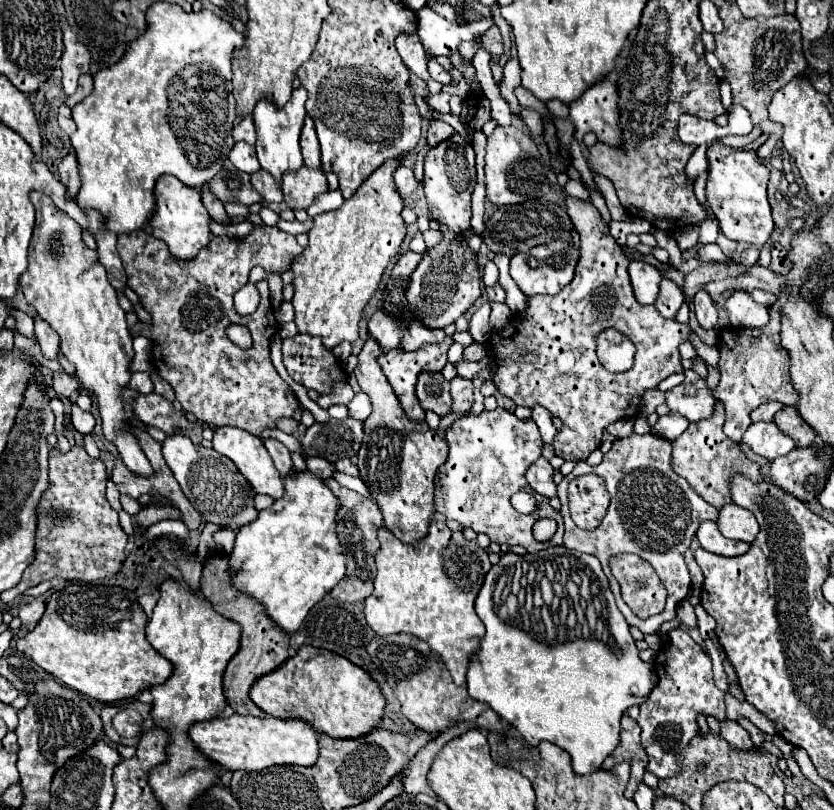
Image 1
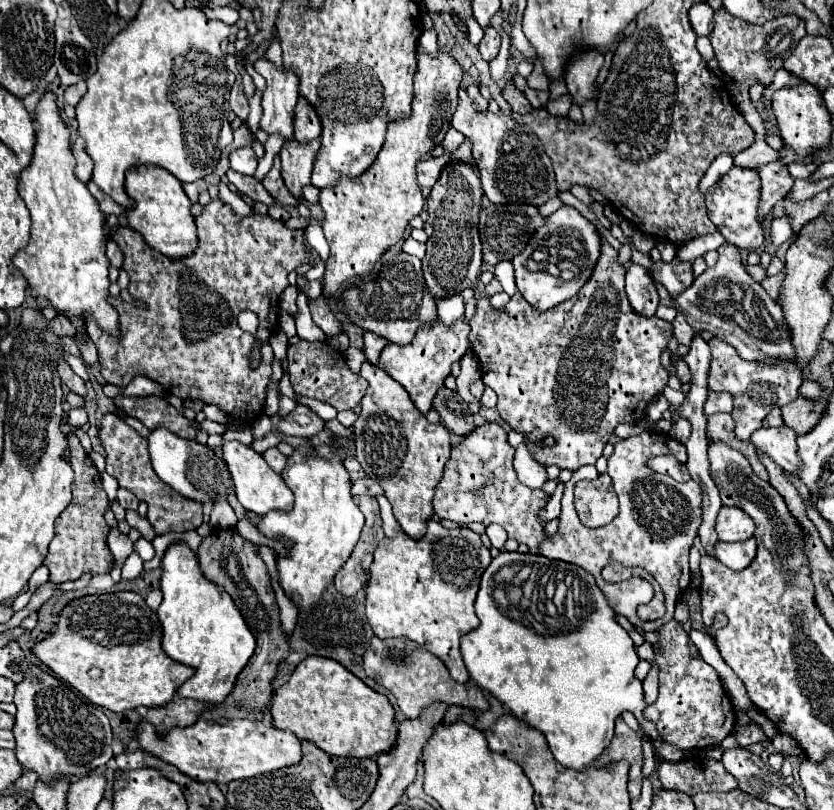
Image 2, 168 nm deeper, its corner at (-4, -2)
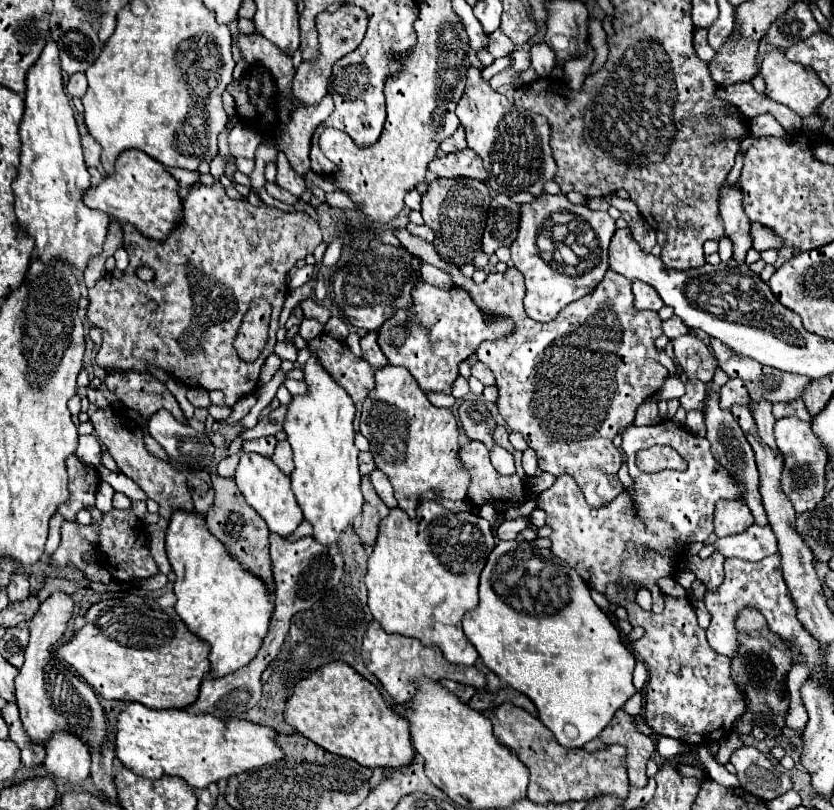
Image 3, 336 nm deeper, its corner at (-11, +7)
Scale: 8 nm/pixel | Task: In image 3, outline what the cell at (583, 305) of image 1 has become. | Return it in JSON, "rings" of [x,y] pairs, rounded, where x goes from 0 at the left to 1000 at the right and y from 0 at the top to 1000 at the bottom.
{"rings":[[[487,283],[475,285],[475,293],[489,310],[504,315],[511,325],[523,327],[530,335],[540,337],[544,349],[552,357],[556,357],[585,391],[607,391],[616,396],[614,411],[604,414],[597,421],[580,421],[571,431],[576,448],[588,453],[595,465],[595,478],[597,478],[595,500],[600,512],[607,517],[614,532],[628,537],[633,552],[643,557],[645,577],[650,581],[657,581],[667,589],[676,584],[686,586],[695,599],[703,621],[707,626],[731,623],[748,606],[748,599],[739,586],[746,564],[741,554],[734,549],[734,542],[760,522],[763,505],[777,490],[782,490],[801,465],[801,456],[789,446],[789,431],[787,431],[787,419],[796,414],[794,394],[789,391],[789,386],[765,384],[760,379],[755,344],[729,332],[719,352],[707,364],[700,364],[695,372],[679,377],[667,389],[664,396],[645,399],[638,396],[628,384],[628,344],[619,330],[609,332],[607,337],[588,337],[580,349],[571,352],[566,344],[559,344],[547,327],[530,325],[530,320],[525,317],[523,307],[516,300],[494,293]]]}

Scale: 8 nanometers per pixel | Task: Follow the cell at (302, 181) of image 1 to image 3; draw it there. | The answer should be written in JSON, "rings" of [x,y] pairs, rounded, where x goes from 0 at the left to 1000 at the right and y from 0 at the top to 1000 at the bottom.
{"rings":[[[396,117],[379,130],[379,135],[360,135],[355,132],[350,149],[336,154],[331,162],[331,179],[338,184],[357,216],[367,216],[372,211],[372,172],[384,152],[393,147],[400,137],[400,125]]]}

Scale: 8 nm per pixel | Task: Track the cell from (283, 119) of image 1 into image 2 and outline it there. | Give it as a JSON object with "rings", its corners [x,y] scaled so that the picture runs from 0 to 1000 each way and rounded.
{"rings":[[[318,69],[308,72],[303,81],[320,99],[320,111],[315,114],[313,158],[323,165],[335,163],[344,173],[349,173],[351,133],[359,121],[359,101],[354,89],[344,89],[339,81],[330,81]]]}

